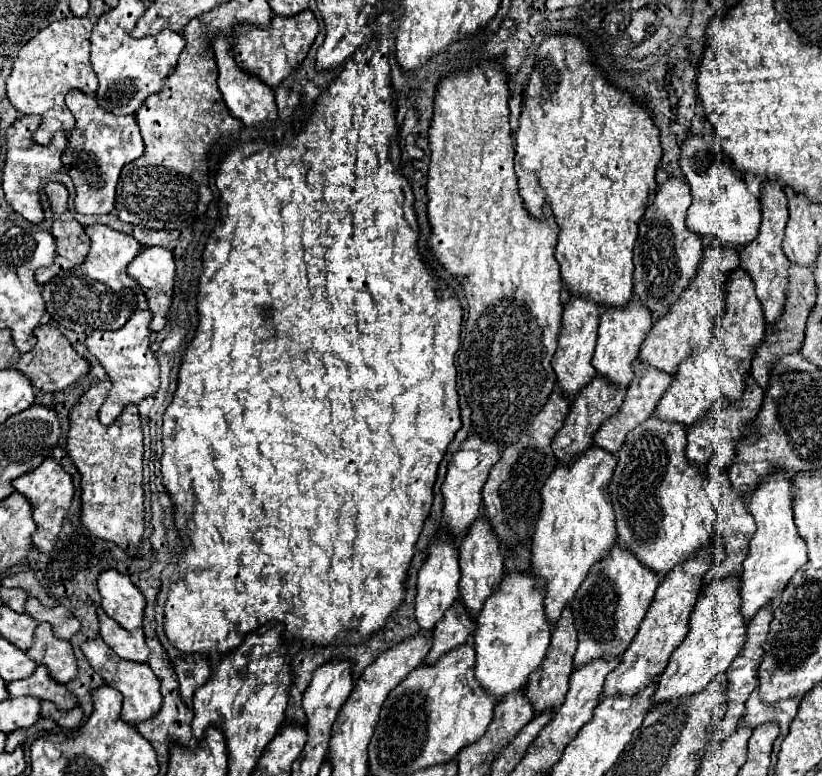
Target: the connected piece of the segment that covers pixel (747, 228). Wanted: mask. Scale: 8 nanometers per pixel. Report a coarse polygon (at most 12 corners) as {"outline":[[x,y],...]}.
{"outline":[[687,137],[687,227],[739,251],[761,223],[717,137]]}

